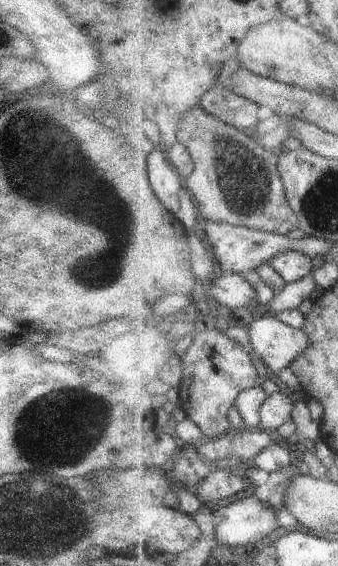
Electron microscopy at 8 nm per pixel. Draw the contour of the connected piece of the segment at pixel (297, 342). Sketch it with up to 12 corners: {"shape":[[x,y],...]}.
{"shape":[[268,314],[240,320],[253,356],[279,375],[313,345],[305,329]]}

